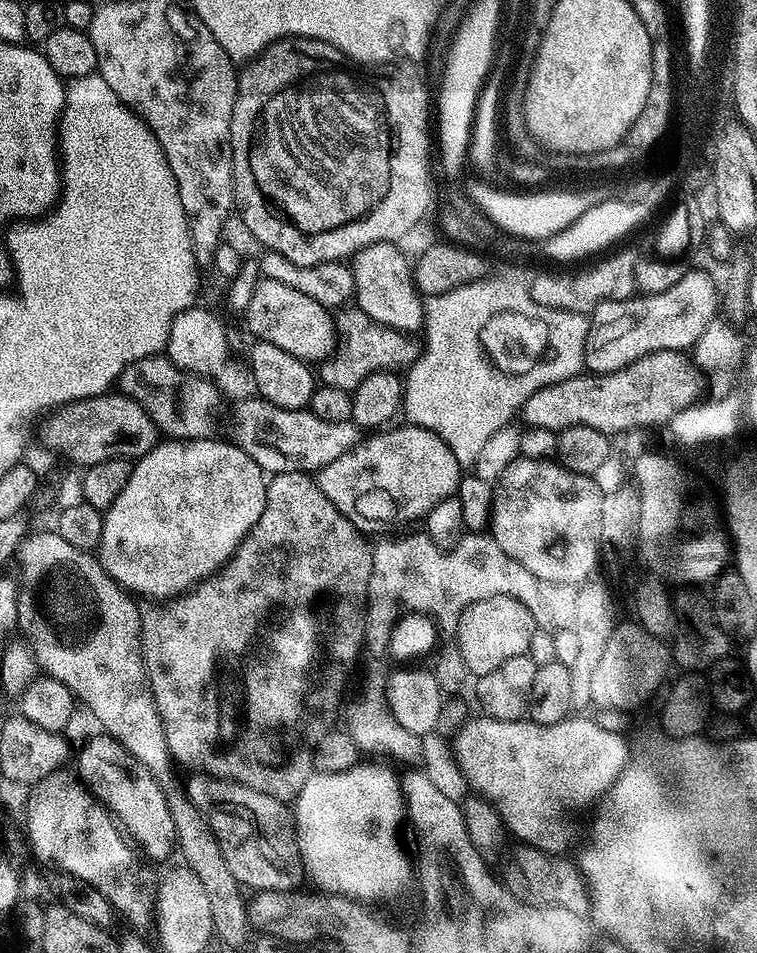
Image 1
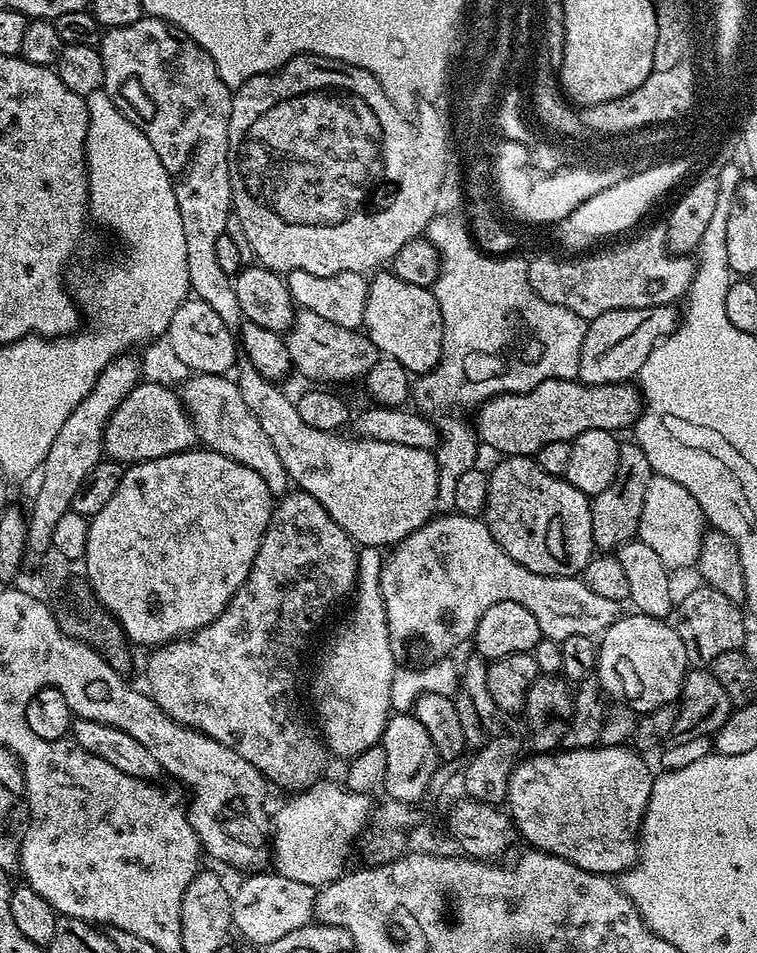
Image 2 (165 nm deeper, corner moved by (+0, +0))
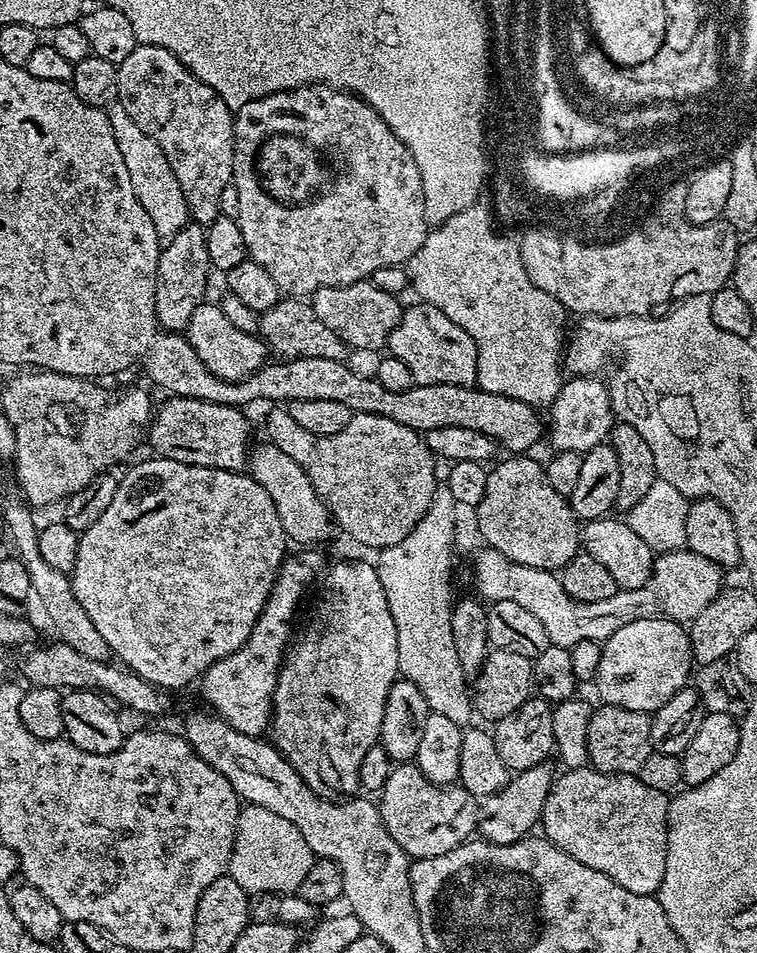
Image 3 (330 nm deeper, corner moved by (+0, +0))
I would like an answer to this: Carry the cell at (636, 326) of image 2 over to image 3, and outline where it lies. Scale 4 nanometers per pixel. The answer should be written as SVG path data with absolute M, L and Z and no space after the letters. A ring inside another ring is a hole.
M595 375L572 376L565 379L564 384L558 390L558 398L550 405L552 412L552 448L557 452L586 453L594 446L605 443L612 435L614 417L612 414L612 399L608 393L607 383Z

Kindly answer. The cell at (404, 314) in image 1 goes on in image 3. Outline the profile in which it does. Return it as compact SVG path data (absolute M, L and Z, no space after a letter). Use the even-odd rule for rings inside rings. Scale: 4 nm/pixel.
M415 303L401 311L398 326L388 339L387 351L406 362L415 383L475 385L478 350L474 338L470 338L470 334L466 334L458 322L450 322L450 318L446 318L438 306Z

